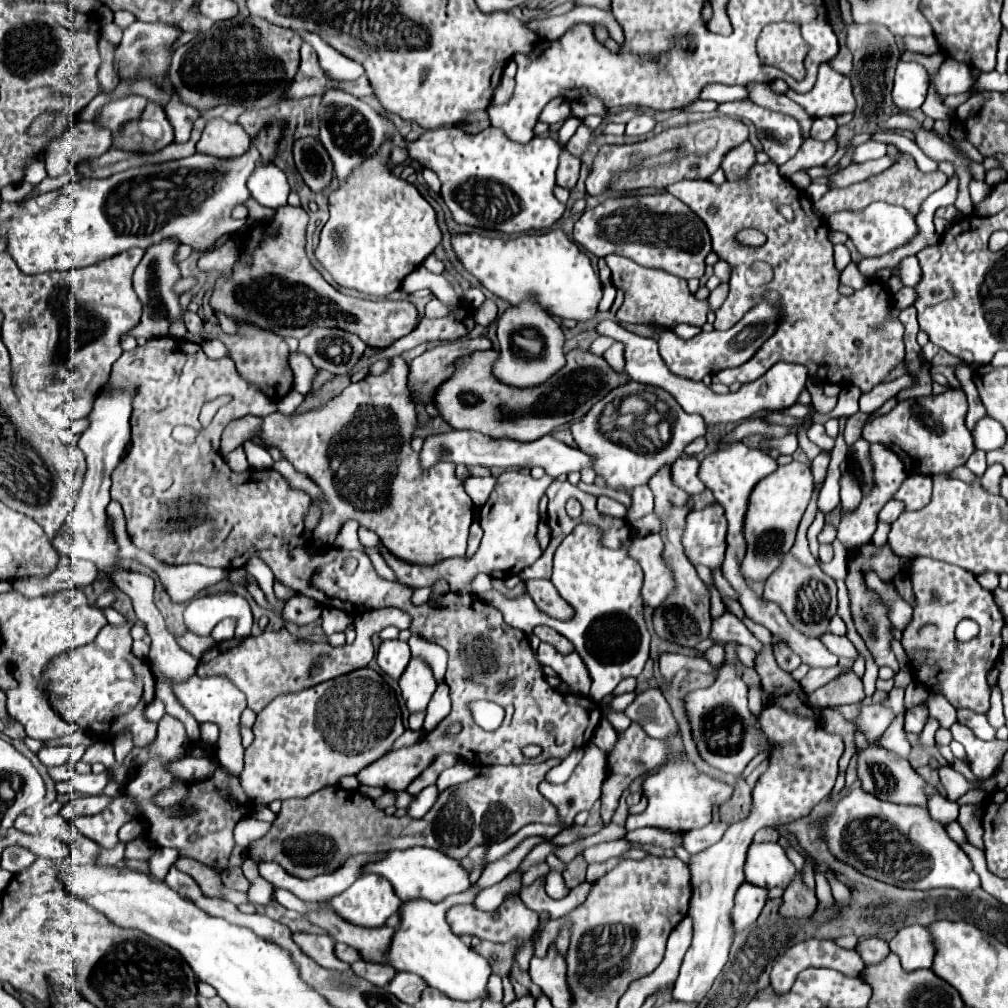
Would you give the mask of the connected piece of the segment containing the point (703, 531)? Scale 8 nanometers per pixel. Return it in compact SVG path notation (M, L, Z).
M715 502L703 510L693 510L687 516L687 528L683 534L685 554L693 564L705 564L717 568L725 556L725 532L727 520L723 508Z

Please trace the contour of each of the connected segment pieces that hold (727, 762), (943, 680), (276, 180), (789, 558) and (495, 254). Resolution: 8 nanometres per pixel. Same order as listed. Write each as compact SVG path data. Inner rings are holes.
M725 664L717 680L703 690L695 690L687 696L687 714L693 728L693 738L697 750L705 762L723 772L741 776L745 766L761 750L755 730L755 718L747 708L747 686L737 676L737 670L731 664Z
M915 558L909 568L909 578L913 582L913 592L917 598L915 610L913 610L913 622L903 632L903 648L907 650L907 656L911 658L911 666L915 672L915 678L925 684L929 690L939 690L945 694L945 698L955 708L969 708L973 712L987 712L989 710L989 686L987 686L987 672L995 666L997 658L1001 656L1001 628L1005 624L1003 614L999 612L993 594L979 586L975 576L967 570L961 570L959 566L951 566L939 560L931 558ZM963 620L977 620L979 634L969 642L959 642L955 638L955 628Z
M275 164L257 166L247 186L253 200L257 200L261 206L279 208L287 204L287 196L289 196L287 176Z
M785 554L779 570L775 570L771 578L765 582L763 600L775 602L783 610L787 620L801 634L807 634L809 638L821 638L823 632L829 630L829 620L837 614L835 580L829 576L829 586L827 586L827 574L823 574L823 570L817 564L805 566L793 554Z
M561 230L523 234L515 240L487 238L481 234L455 234L451 236L451 248L471 276L511 306L525 298L537 298L537 302L543 304L543 310L557 318L589 320L597 314L601 282L589 258Z

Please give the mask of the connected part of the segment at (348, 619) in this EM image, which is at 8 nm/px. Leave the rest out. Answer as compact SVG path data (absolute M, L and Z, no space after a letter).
M323 608L321 620L323 620L323 630L329 636L333 632L343 632L353 622L353 616L337 608Z

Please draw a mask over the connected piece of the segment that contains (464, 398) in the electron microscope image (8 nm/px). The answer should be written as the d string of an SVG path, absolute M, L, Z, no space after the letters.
M485 350L467 354L467 358L459 358L455 362L455 374L439 386L439 394L435 394L435 408L439 416L455 430L477 430L491 438L511 438L519 442L531 442L541 436L547 436L557 426L569 424L573 420L583 418L595 402L599 402L607 392L615 386L627 382L627 374L617 374L605 362L605 358L595 356L591 352L571 350L567 354L567 364L553 376L549 382L519 390L497 382L491 376L491 364L495 362L497 352Z

